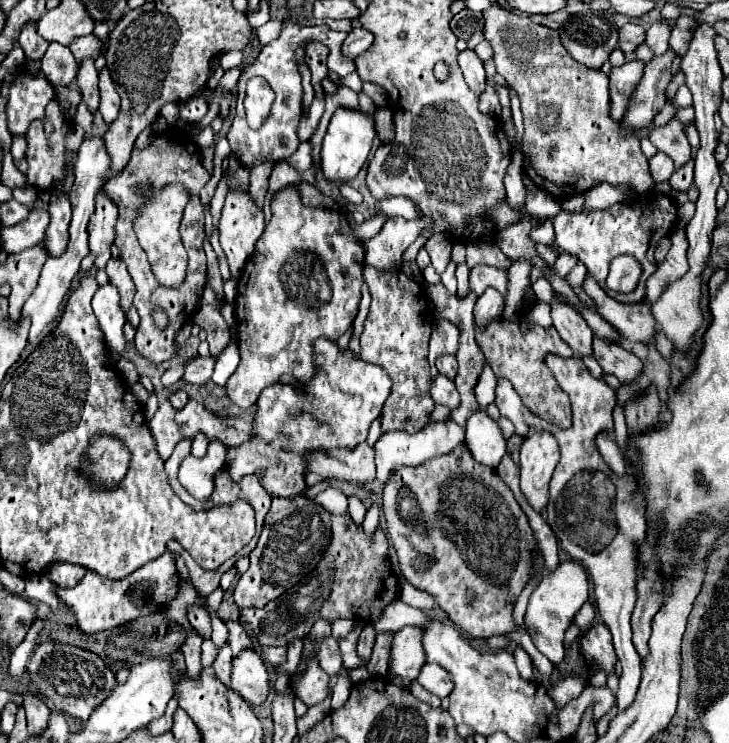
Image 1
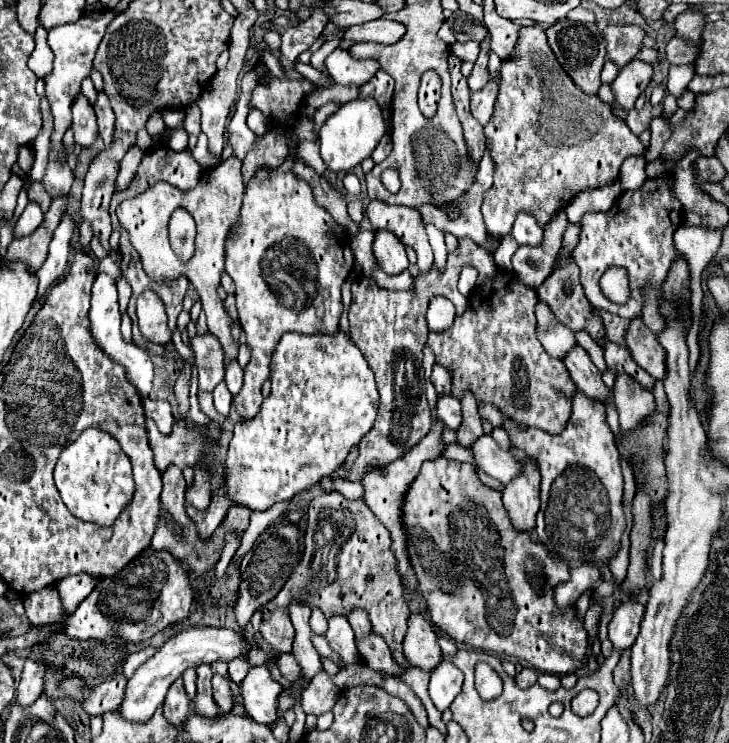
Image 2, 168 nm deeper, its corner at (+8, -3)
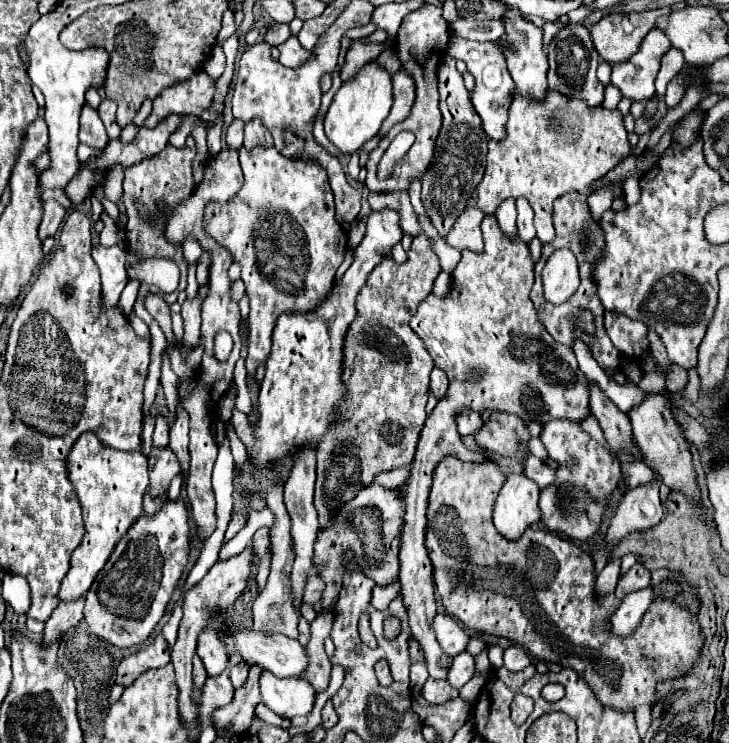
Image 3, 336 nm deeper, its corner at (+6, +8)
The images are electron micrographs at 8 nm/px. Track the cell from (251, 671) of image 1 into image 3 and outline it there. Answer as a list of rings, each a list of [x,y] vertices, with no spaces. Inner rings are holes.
[[[268,669],[260,675],[262,703],[276,715],[292,719],[296,715],[308,715],[314,705],[314,689],[308,681],[296,677],[274,677]]]

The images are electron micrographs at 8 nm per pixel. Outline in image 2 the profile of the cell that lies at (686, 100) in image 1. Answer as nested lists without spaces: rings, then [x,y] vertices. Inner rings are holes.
[[[670,66],[668,84],[666,84],[668,92],[678,98],[686,90],[688,82],[692,80],[692,76],[694,76],[692,66]]]

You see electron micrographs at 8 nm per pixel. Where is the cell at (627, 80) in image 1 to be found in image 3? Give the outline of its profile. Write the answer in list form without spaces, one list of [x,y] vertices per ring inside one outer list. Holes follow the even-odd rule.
[[[652,29],[648,37],[642,41],[640,49],[624,63],[616,63],[612,67],[612,85],[616,85],[624,97],[634,101],[654,97],[654,79],[660,69],[662,55],[670,49],[668,37]]]

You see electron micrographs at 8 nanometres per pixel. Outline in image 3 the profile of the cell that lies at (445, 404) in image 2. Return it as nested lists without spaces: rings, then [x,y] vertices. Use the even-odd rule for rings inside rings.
[[[462,409],[456,417],[456,423],[458,423],[458,431],[460,435],[474,435],[474,431],[478,431],[482,427],[482,419],[480,419],[480,413],[472,411],[472,409]]]

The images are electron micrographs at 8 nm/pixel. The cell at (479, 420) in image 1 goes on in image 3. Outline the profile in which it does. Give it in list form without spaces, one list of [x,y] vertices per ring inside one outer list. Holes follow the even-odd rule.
[[[526,455],[522,461],[524,467],[524,475],[530,477],[532,481],[536,481],[540,487],[546,487],[546,483],[554,481],[554,469],[546,467],[538,457],[534,455]]]

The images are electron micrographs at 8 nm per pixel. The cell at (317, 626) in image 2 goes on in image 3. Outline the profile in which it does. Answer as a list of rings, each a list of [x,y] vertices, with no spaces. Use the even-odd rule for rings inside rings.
[[[314,569],[310,571],[310,577],[308,577],[308,585],[306,585],[306,593],[304,593],[304,603],[308,605],[314,605],[320,601],[320,595],[322,595],[322,579],[314,573]]]

